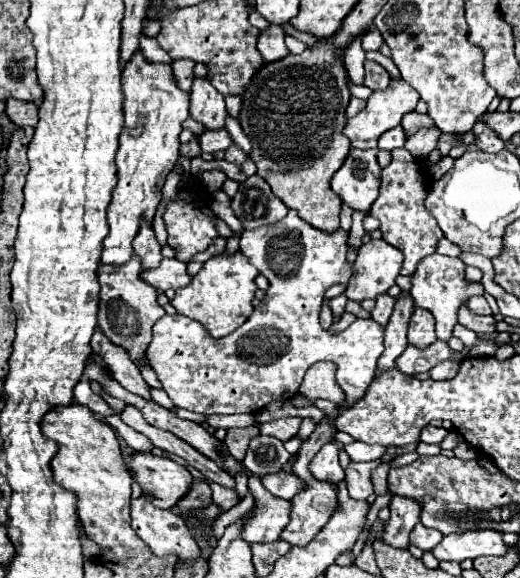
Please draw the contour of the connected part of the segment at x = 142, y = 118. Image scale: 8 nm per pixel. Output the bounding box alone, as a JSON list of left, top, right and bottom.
[102,50,188,266]

